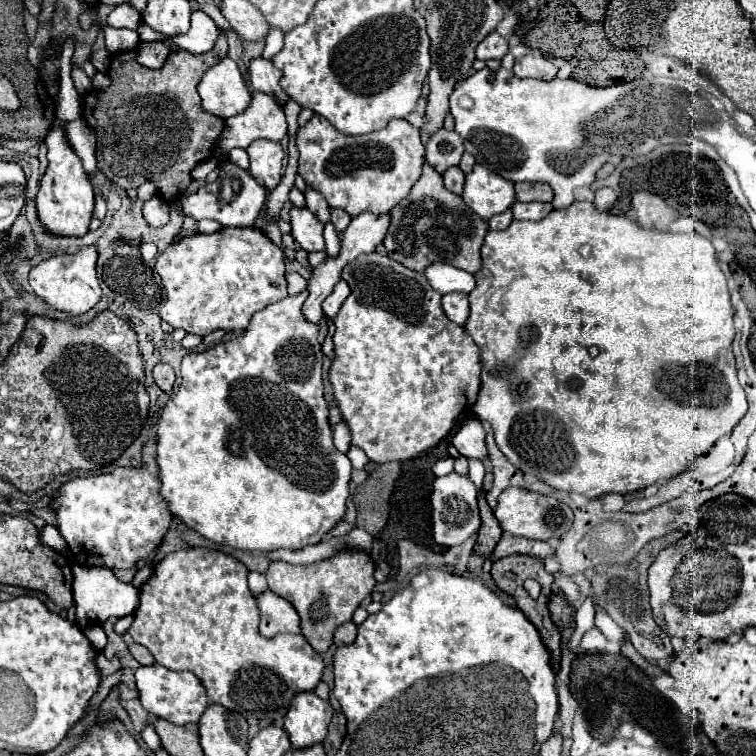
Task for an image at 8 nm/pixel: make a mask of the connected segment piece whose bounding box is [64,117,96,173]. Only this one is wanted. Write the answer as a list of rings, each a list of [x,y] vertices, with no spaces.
[[[78,117],[76,121],[72,123],[66,123],[66,139],[70,141],[70,147],[76,149],[78,157],[82,159],[84,163],[84,169],[88,173],[94,173],[94,147],[96,147],[96,141],[94,141],[94,131],[86,125],[86,121],[82,121],[82,117]]]

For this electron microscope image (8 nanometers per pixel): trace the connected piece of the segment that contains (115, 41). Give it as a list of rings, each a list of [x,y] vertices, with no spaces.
[[[100,25],[100,29],[104,31],[104,39],[106,39],[106,49],[110,53],[118,53],[118,51],[128,51],[128,49],[136,49],[140,43],[140,37],[134,29],[114,29],[110,25]]]

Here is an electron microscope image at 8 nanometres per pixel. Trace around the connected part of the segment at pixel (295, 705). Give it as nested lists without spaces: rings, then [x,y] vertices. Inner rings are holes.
[[[312,691],[298,693],[284,717],[284,731],[288,733],[294,749],[312,747],[324,741],[330,719],[332,707],[328,701],[322,701]]]

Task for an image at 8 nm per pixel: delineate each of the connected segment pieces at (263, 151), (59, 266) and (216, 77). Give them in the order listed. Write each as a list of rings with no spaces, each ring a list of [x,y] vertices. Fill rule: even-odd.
[[[258,139],[246,151],[250,155],[250,173],[258,177],[268,191],[272,191],[282,179],[284,151],[280,143]]]
[[[96,245],[82,247],[78,253],[64,253],[64,255],[54,255],[30,269],[30,287],[32,291],[48,303],[48,307],[56,311],[64,311],[70,315],[82,315],[88,313],[102,297],[102,289],[96,277],[96,259],[98,259],[98,249]]]
[[[224,57],[204,73],[198,93],[202,97],[202,109],[224,121],[246,111],[252,101],[248,83],[230,57]]]

